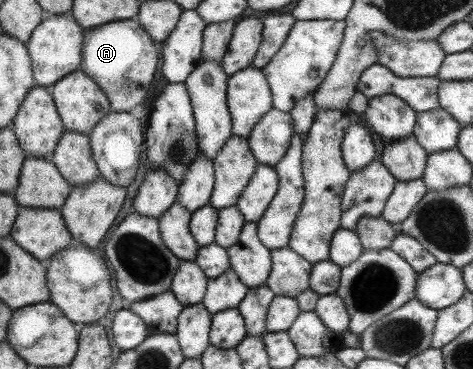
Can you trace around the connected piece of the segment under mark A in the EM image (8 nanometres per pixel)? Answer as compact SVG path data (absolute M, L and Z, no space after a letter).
M135 18L82 31L81 64L78 71L97 84L107 97L110 110L115 112L129 113L135 104L143 105L149 84L158 75L159 60L153 40Z

